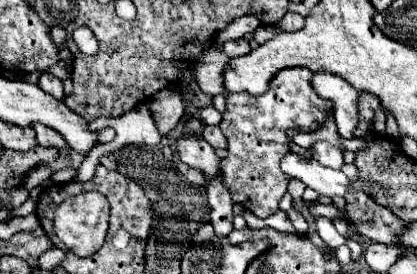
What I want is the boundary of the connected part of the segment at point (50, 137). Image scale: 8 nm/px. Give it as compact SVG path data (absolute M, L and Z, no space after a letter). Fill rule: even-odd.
M34 126L34 130L36 130L36 140L38 140L40 146L52 146L52 148L56 148L60 152L68 150L68 144L64 142L60 132L56 132L56 130L48 128L48 126Z

